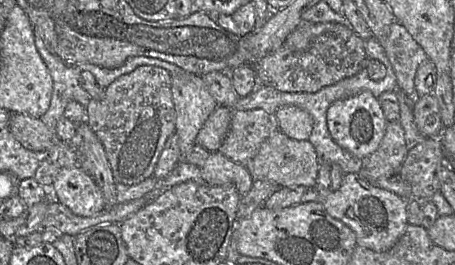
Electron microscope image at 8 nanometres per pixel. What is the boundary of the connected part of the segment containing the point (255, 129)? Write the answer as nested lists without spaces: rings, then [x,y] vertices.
[[[263,109],[233,111],[230,128],[218,152],[246,167],[262,143],[276,130],[275,115]]]

